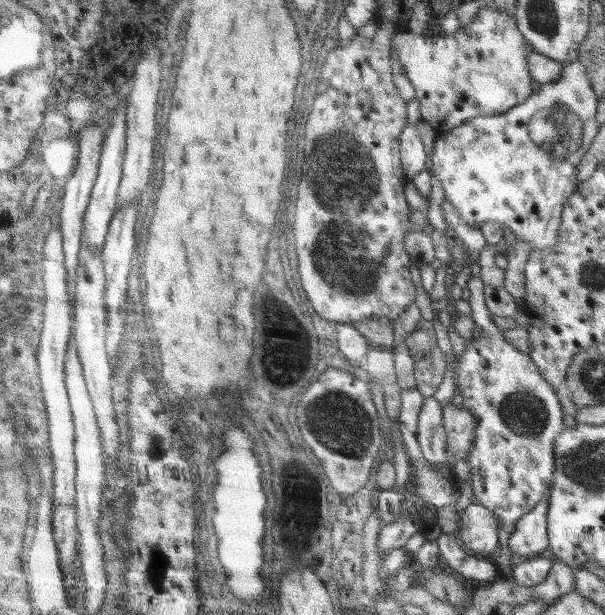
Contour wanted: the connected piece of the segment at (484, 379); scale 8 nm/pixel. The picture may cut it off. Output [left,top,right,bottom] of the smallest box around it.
[456,277,566,533]

